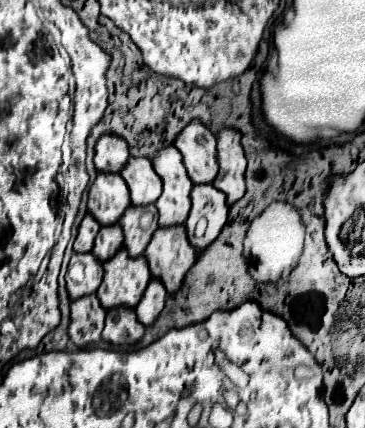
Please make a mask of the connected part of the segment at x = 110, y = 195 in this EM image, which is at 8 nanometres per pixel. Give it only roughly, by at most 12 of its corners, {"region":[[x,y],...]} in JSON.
{"region":[[98,174],[88,212],[112,226],[130,206],[120,174]]}

